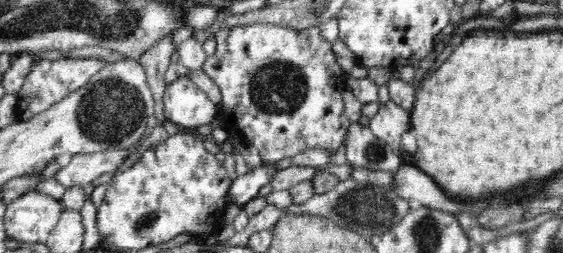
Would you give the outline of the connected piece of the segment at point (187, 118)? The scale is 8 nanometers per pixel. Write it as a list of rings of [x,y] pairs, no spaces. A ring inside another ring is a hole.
[[[188,75],[169,84],[163,95],[163,114],[166,120],[190,131],[211,124],[218,116],[216,104],[200,90]]]

